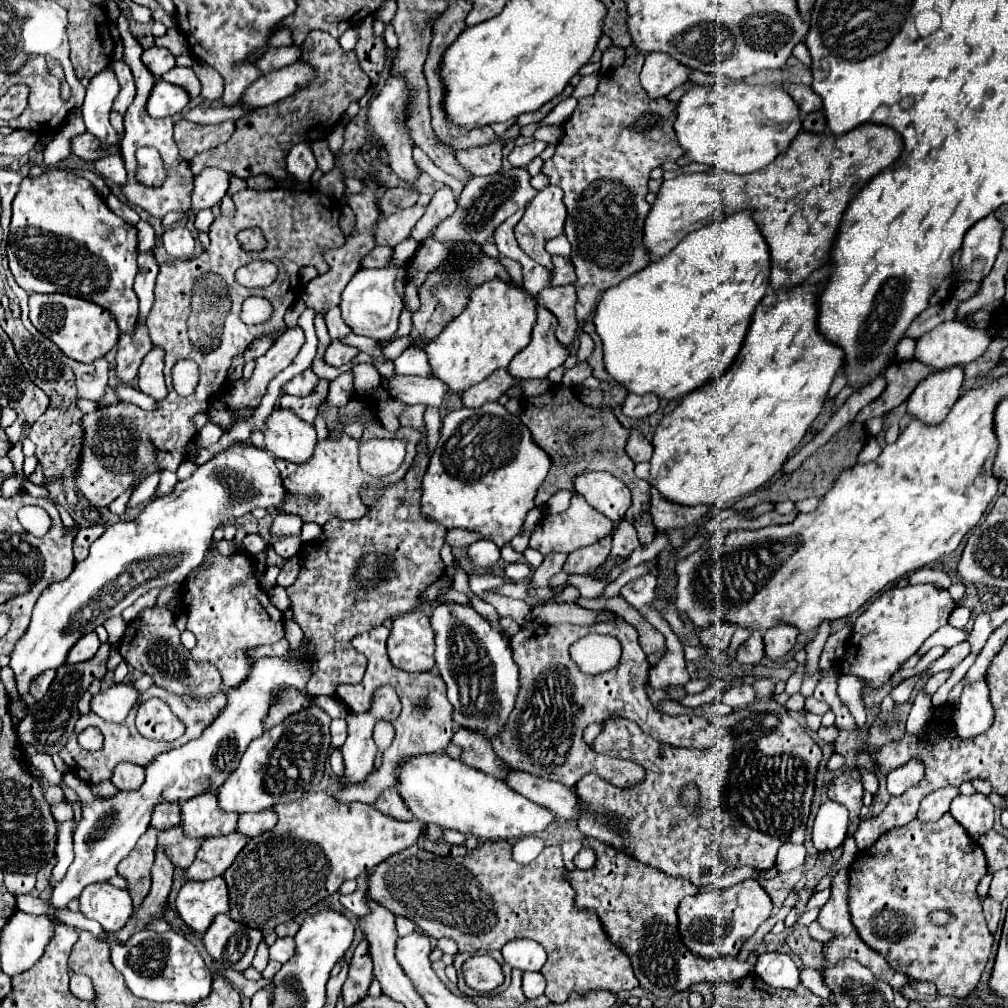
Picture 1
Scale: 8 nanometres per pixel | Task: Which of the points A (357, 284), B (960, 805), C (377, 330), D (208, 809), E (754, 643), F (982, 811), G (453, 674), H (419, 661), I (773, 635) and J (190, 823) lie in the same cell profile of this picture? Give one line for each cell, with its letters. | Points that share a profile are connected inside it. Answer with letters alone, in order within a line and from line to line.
A C
B F
D J
E
G
H
I

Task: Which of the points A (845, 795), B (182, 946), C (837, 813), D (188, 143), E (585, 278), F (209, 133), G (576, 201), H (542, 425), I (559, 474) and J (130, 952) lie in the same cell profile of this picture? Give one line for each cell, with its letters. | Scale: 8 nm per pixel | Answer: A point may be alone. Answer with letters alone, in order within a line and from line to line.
A
B J
C
D F
E G
H I

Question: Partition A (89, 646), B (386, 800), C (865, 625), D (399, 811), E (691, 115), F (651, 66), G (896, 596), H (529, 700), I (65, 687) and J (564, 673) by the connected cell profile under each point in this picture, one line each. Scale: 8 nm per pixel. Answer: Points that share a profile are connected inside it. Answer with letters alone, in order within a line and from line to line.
A
B D
C G
E
F
H J
I

